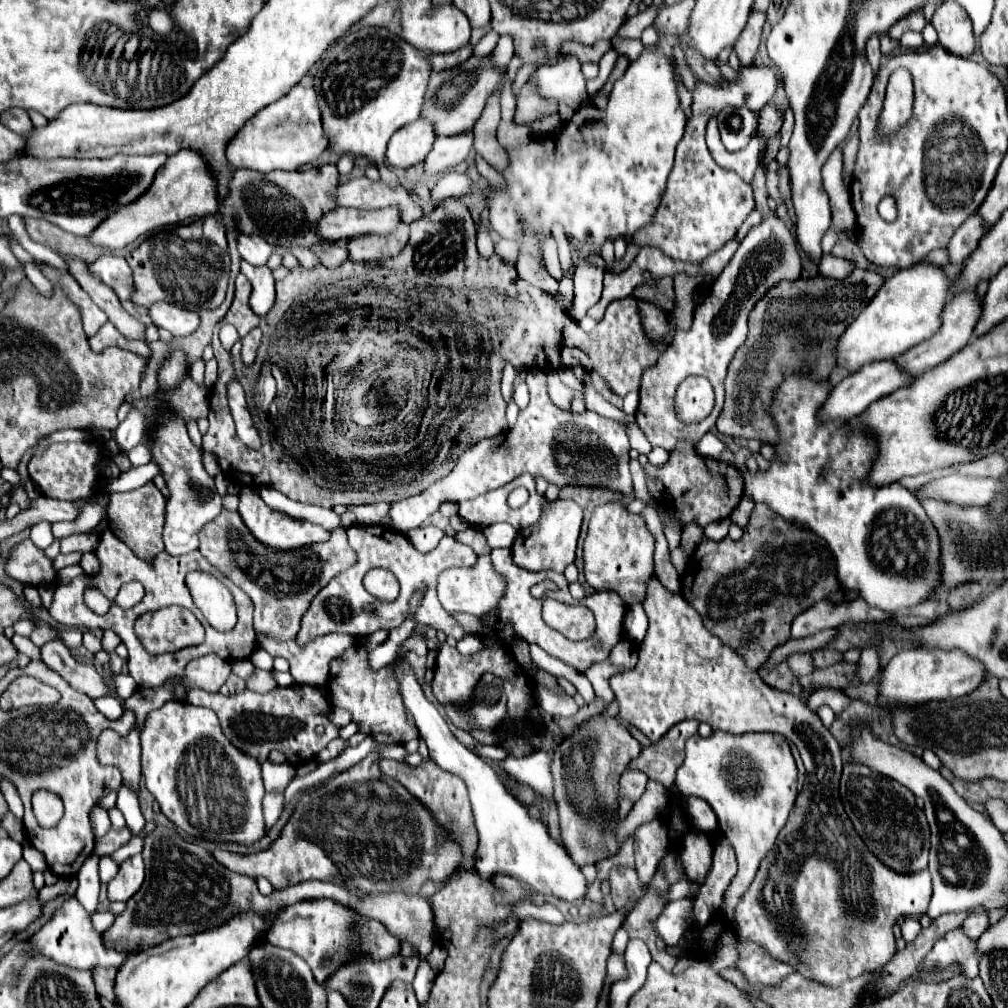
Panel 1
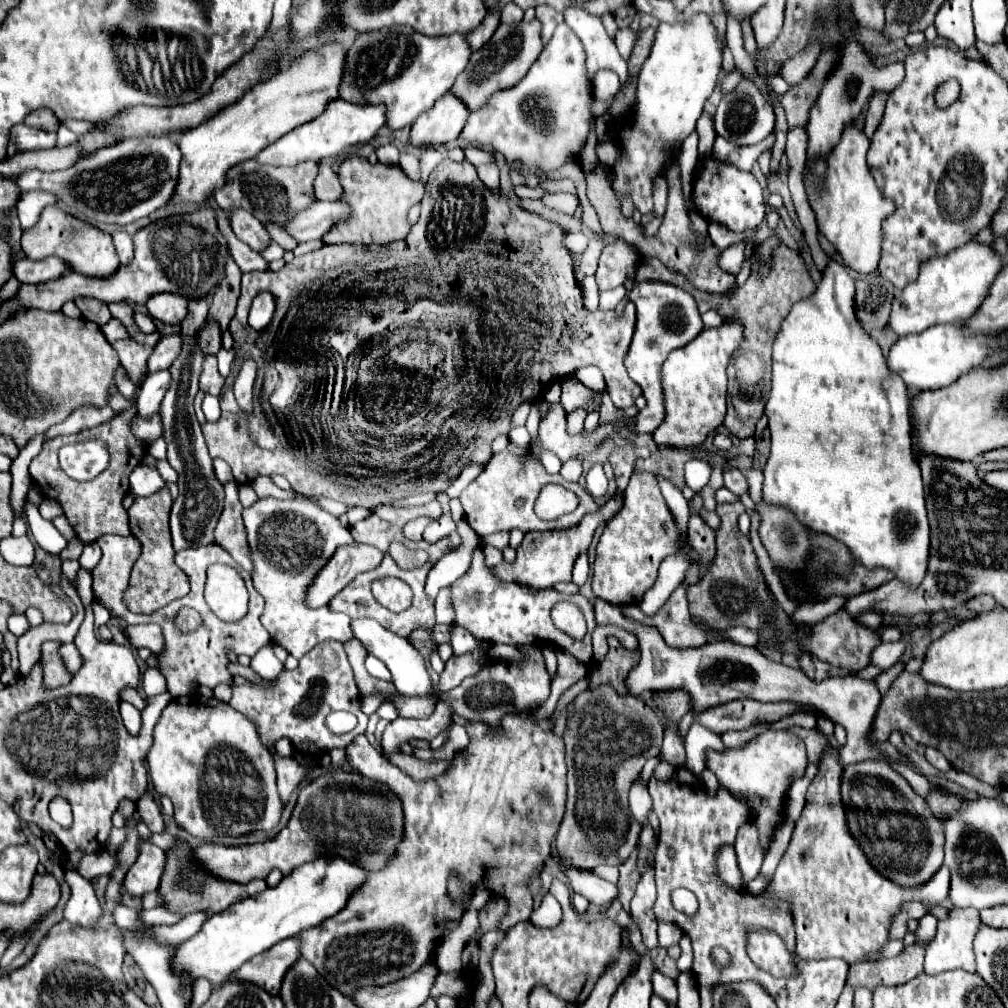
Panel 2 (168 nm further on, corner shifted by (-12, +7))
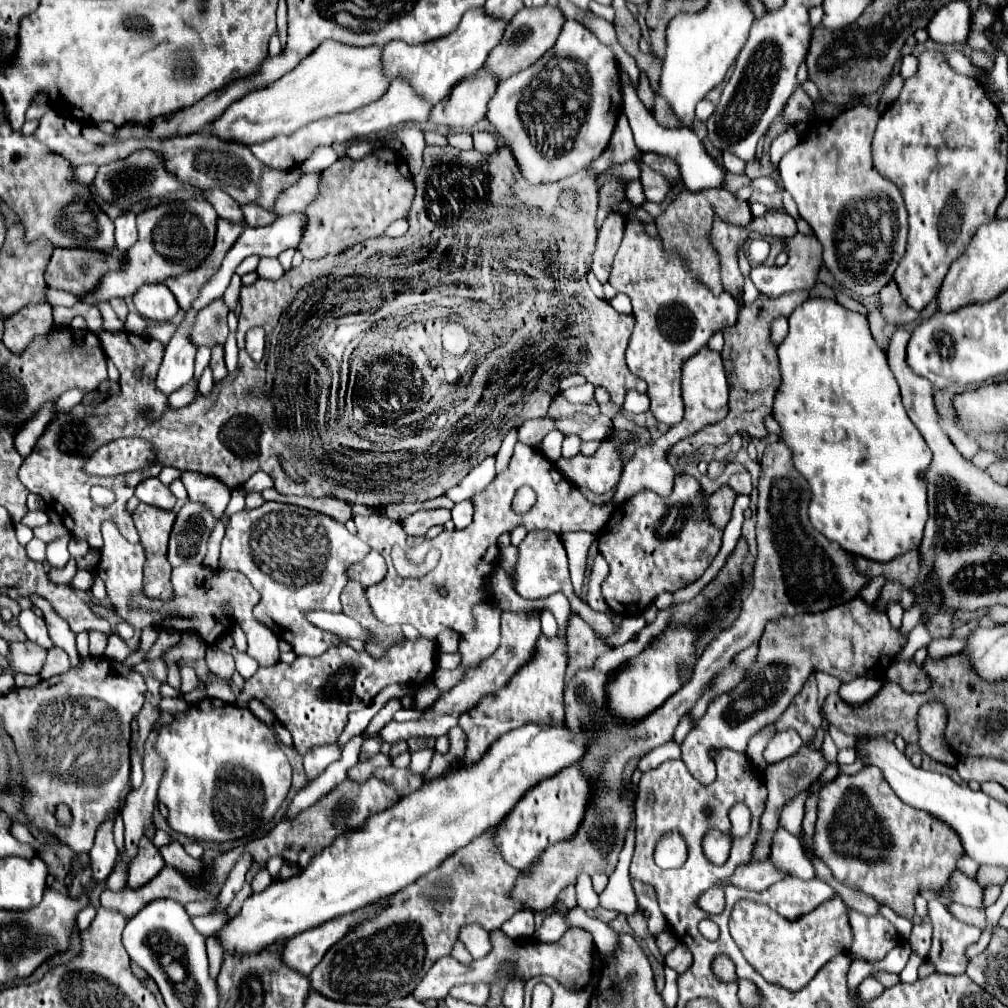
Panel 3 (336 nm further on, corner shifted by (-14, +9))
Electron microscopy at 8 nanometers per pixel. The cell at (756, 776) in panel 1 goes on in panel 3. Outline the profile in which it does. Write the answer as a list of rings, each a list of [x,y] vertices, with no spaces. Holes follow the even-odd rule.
[[[787,730],[787,732],[777,732],[773,736],[773,740],[769,742],[769,746],[765,748],[763,756],[767,764],[775,764],[781,762],[785,758],[789,758],[791,754],[795,754],[795,750],[799,750],[803,746],[803,740],[799,738],[799,734],[795,734],[795,730]]]

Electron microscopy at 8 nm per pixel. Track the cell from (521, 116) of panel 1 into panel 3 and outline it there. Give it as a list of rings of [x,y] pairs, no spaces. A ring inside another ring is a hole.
[[[565,20],[555,46],[541,60],[497,86],[495,96],[487,104],[485,118],[505,140],[521,176],[529,184],[553,184],[601,156],[621,106],[615,54],[583,24]]]

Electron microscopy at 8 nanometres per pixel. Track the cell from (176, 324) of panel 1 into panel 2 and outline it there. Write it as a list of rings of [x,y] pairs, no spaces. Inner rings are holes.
[[[161,292],[157,296],[151,296],[145,302],[145,306],[147,306],[147,314],[163,324],[179,324],[187,314],[185,298],[173,292]]]

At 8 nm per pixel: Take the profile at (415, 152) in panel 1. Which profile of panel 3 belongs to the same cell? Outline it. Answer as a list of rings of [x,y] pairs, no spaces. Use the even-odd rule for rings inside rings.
[[[485,68],[459,82],[443,102],[435,104],[429,114],[429,124],[445,128],[471,128],[483,120],[487,102],[495,94],[497,82]]]

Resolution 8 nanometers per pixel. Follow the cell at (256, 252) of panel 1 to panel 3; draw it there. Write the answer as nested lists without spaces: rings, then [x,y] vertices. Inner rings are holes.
[[[207,190],[207,202],[217,210],[217,214],[227,220],[227,222],[235,222],[235,224],[245,224],[245,216],[241,212],[241,206],[223,190]]]

